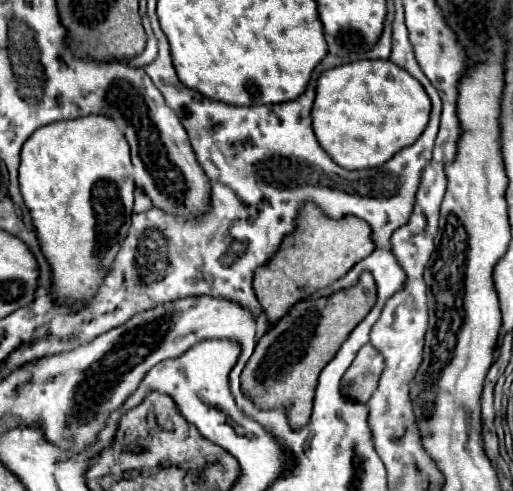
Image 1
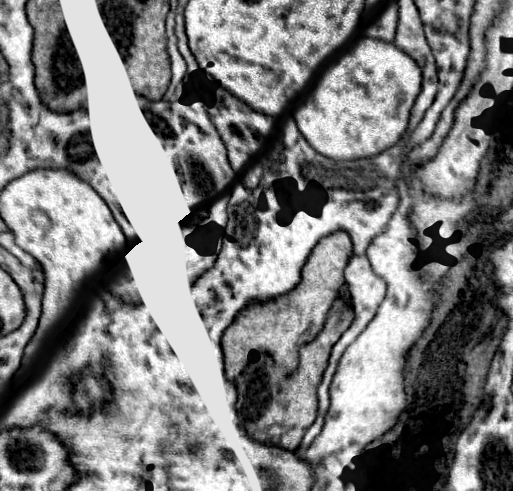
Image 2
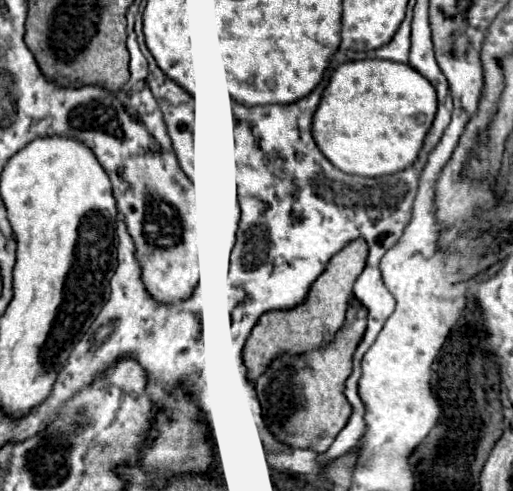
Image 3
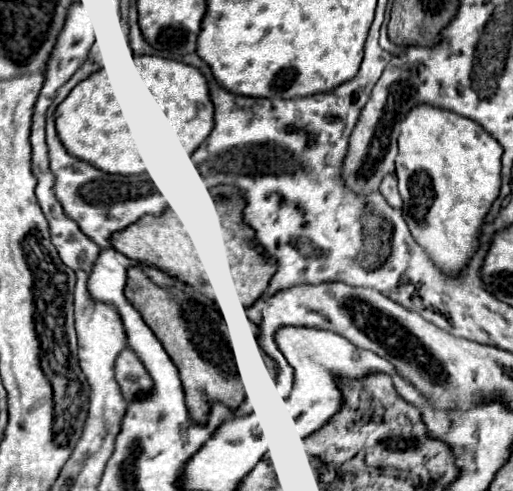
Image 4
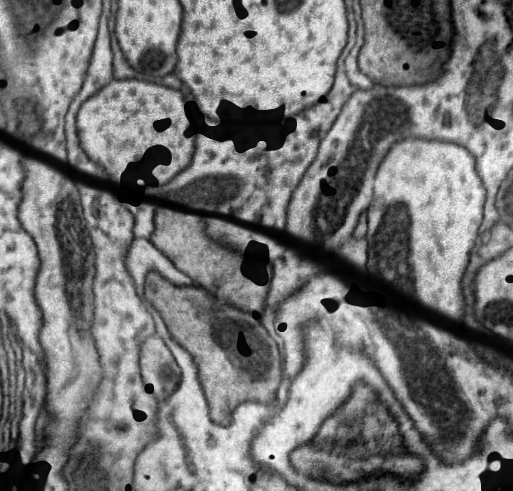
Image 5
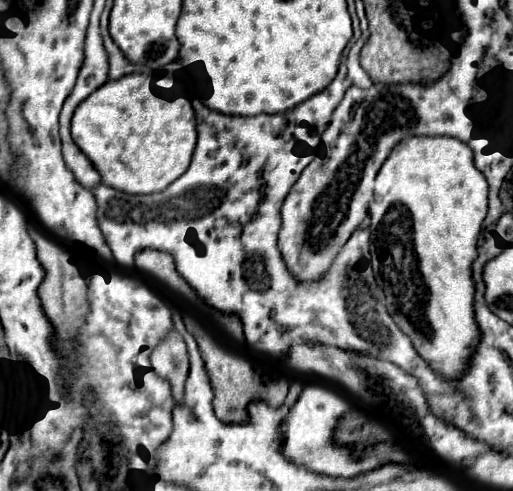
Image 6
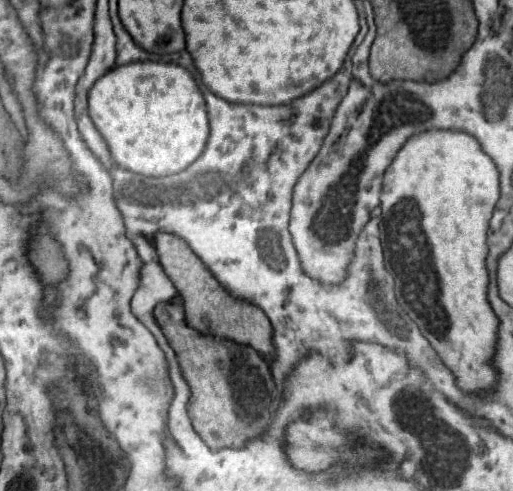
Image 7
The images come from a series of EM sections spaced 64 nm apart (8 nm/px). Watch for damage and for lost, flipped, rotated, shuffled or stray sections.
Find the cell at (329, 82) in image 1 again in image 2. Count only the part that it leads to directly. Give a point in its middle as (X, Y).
(352, 99)

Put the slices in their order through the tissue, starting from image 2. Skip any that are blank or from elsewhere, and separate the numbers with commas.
2, 3, 7, 6, 5, 1, 4

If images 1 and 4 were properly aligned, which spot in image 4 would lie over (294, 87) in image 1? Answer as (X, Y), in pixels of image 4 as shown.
(234, 81)

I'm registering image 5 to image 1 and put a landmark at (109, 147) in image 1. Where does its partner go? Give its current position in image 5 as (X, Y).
(394, 165)

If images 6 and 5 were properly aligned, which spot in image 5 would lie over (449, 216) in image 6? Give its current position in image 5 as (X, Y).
(447, 224)

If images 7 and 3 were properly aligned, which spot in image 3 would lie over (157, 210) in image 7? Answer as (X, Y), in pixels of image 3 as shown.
(371, 209)

